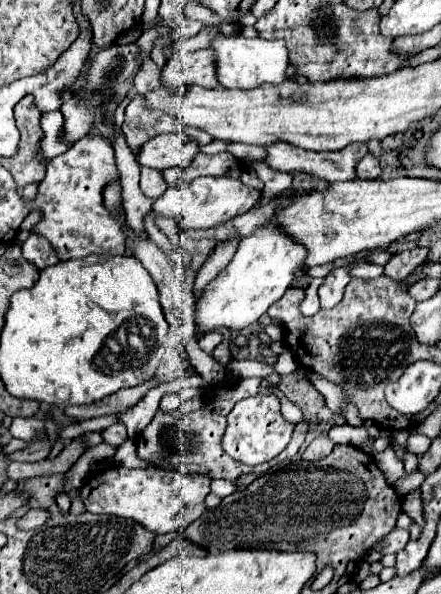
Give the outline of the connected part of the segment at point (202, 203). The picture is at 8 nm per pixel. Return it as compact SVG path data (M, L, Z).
M197 177L189 187L169 187L155 203L153 209L165 217L175 219L181 229L209 229L217 223L229 221L239 213L245 213L261 199L261 191L243 185L235 177Z

